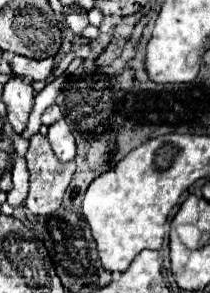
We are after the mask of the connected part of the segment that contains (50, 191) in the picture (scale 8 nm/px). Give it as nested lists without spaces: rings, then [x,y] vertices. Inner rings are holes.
[[[34,135],[28,147],[30,191],[26,207],[34,215],[54,213],[64,197],[66,187],[76,171],[74,161],[60,161],[44,135]]]

